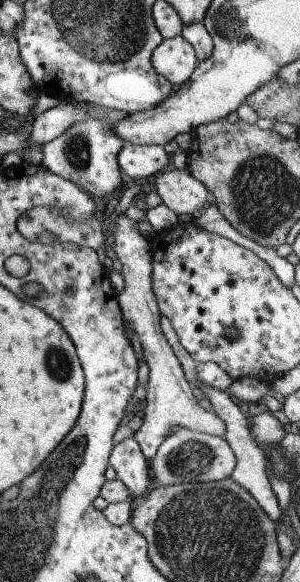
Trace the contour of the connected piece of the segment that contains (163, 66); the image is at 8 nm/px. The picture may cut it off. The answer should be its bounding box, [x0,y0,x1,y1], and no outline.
[150,34,197,86]

